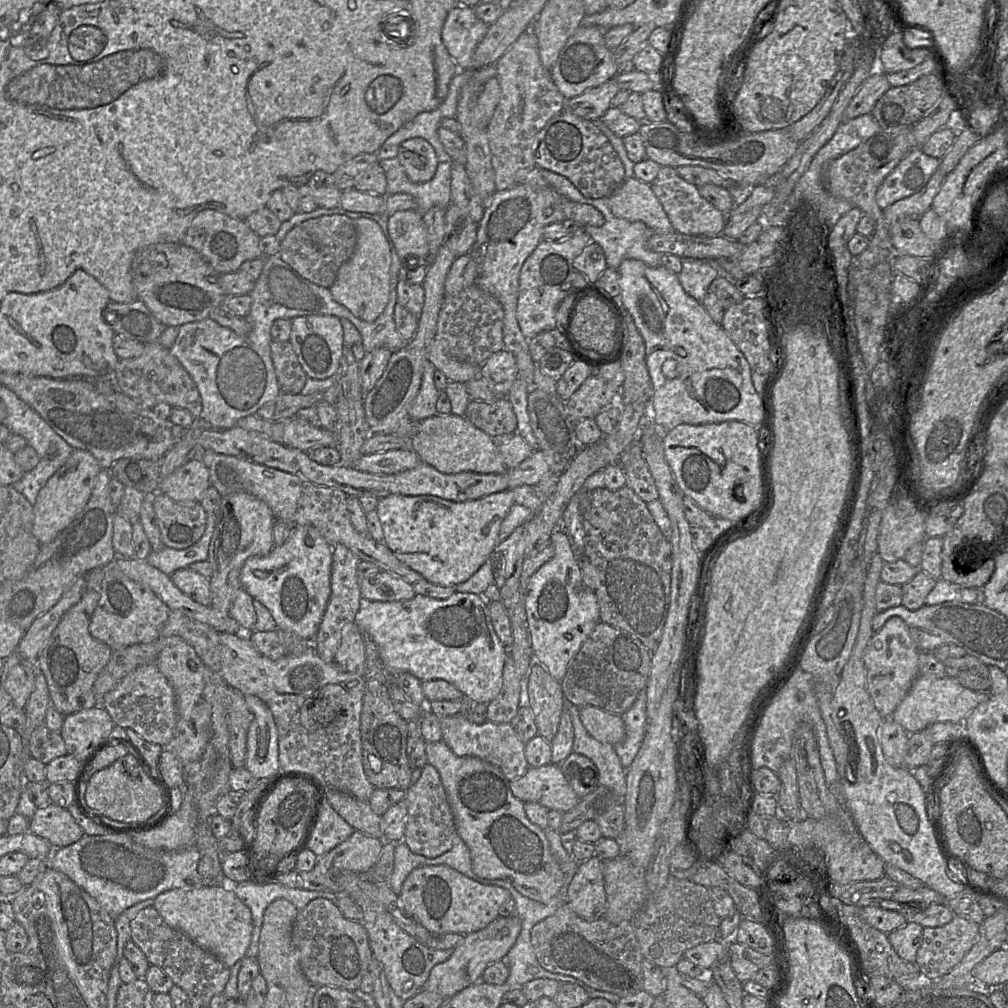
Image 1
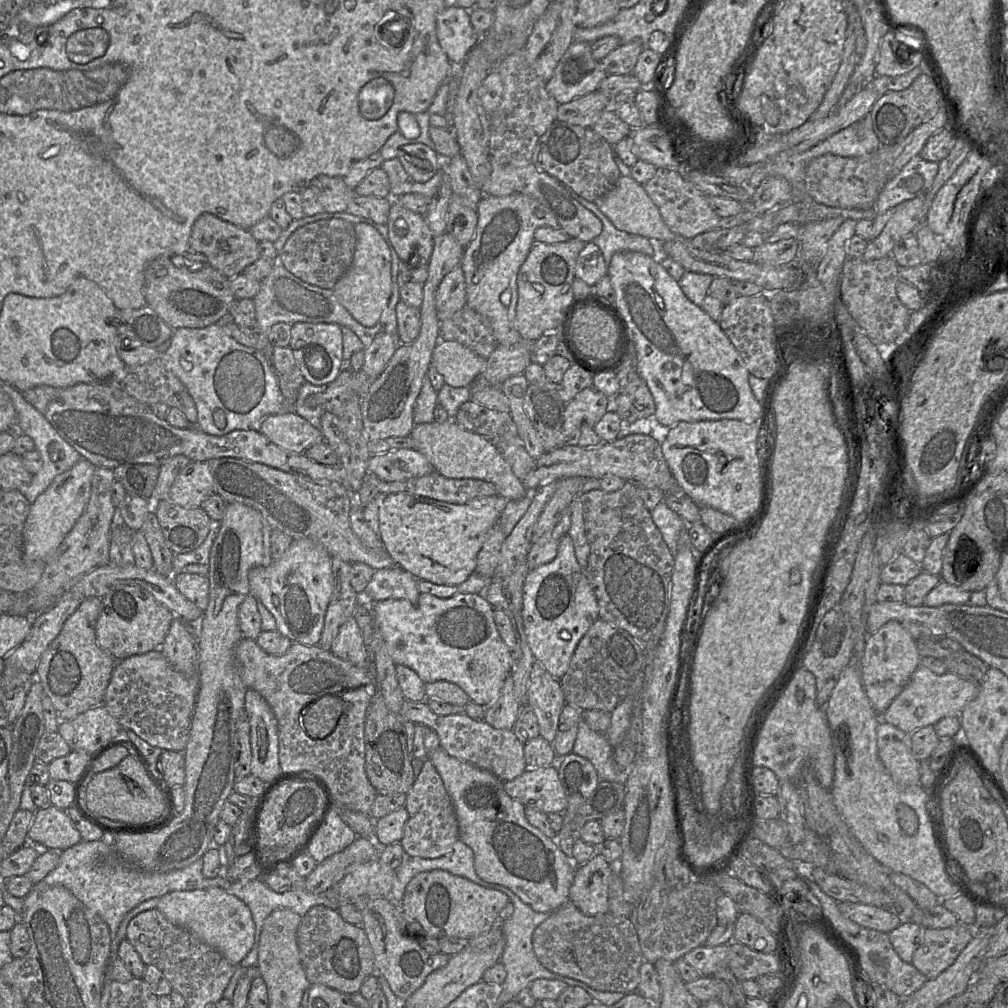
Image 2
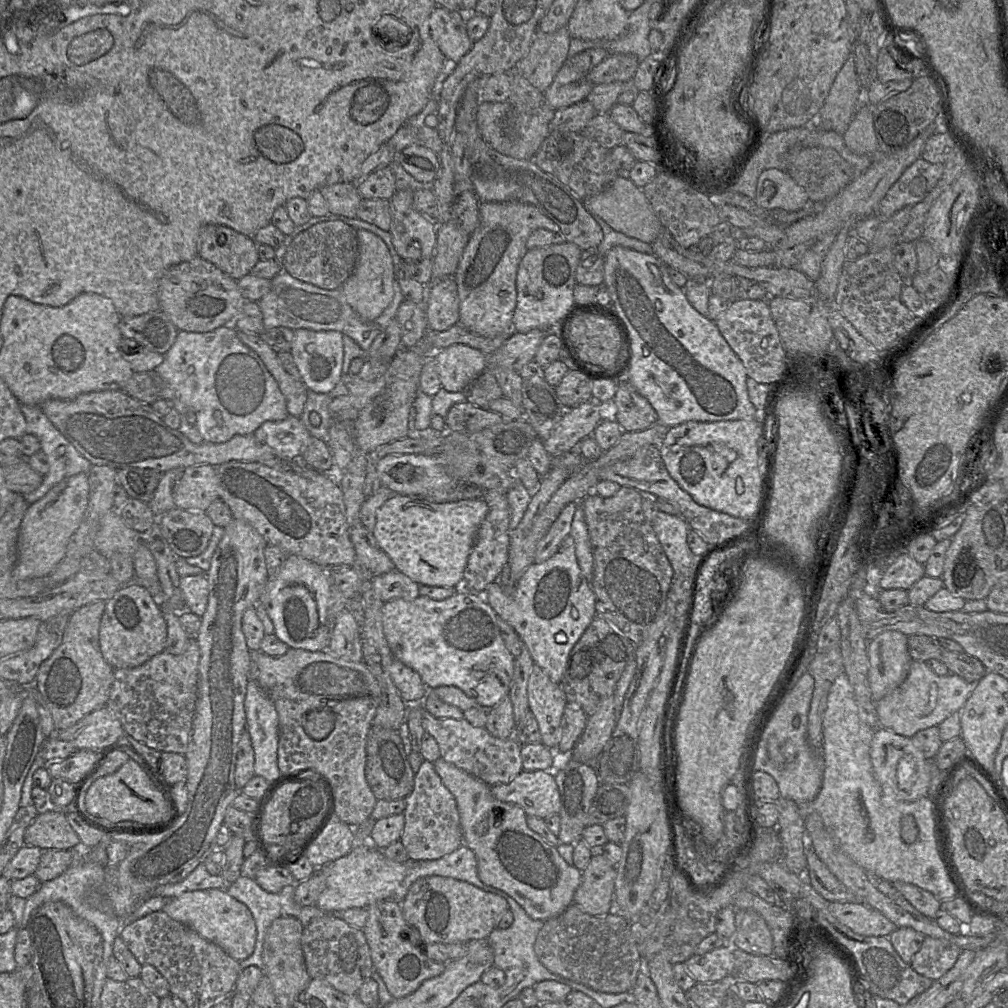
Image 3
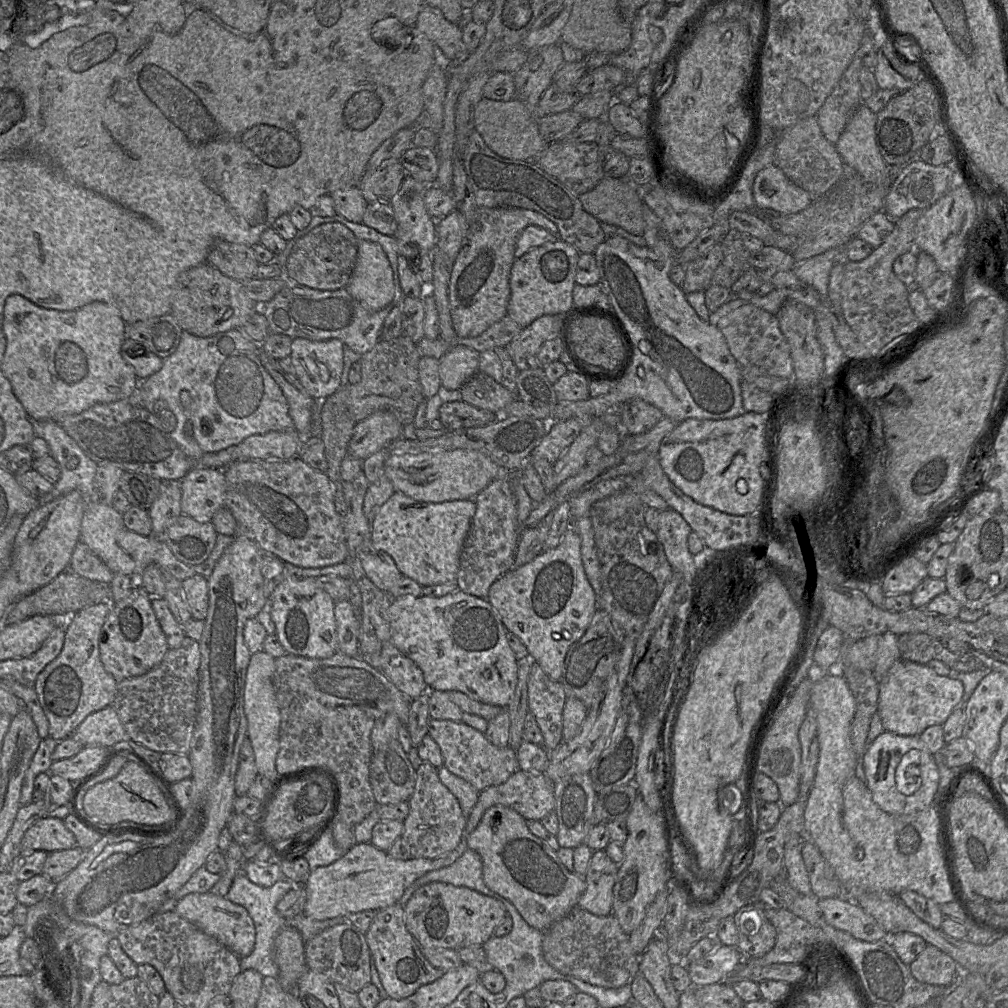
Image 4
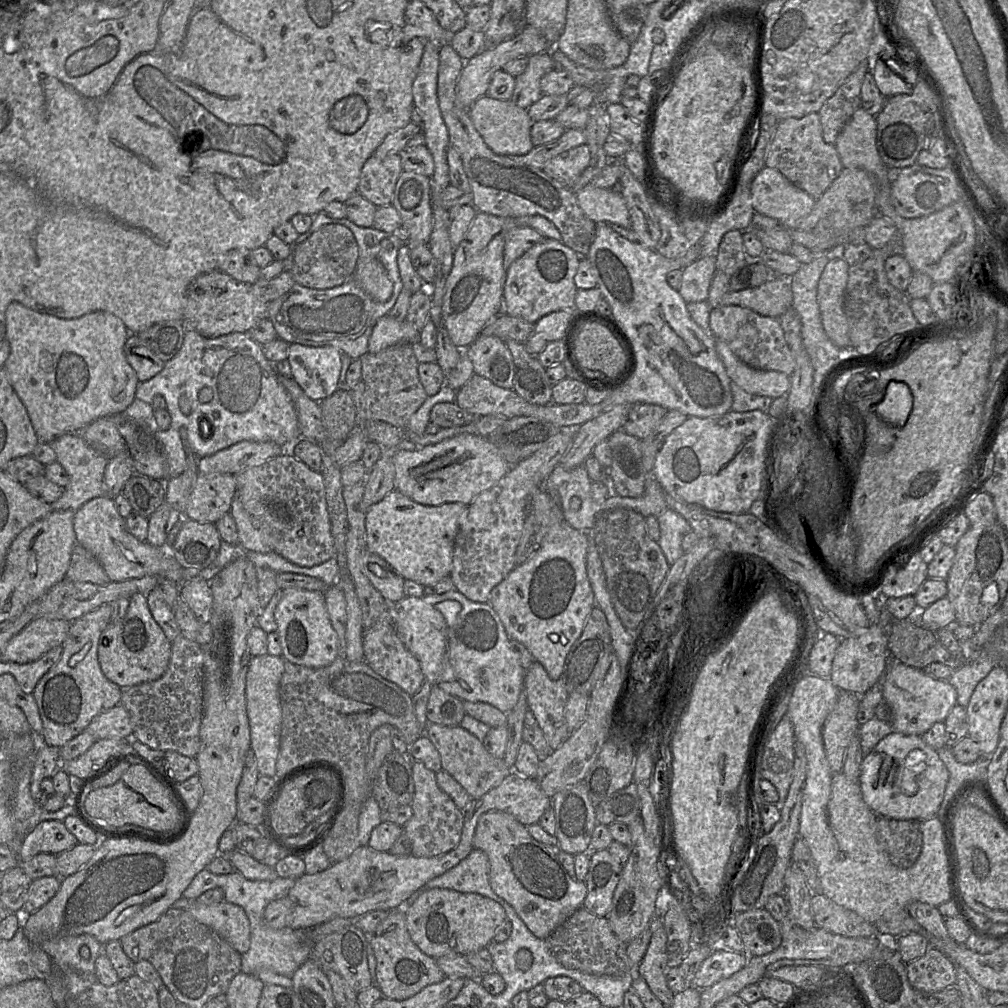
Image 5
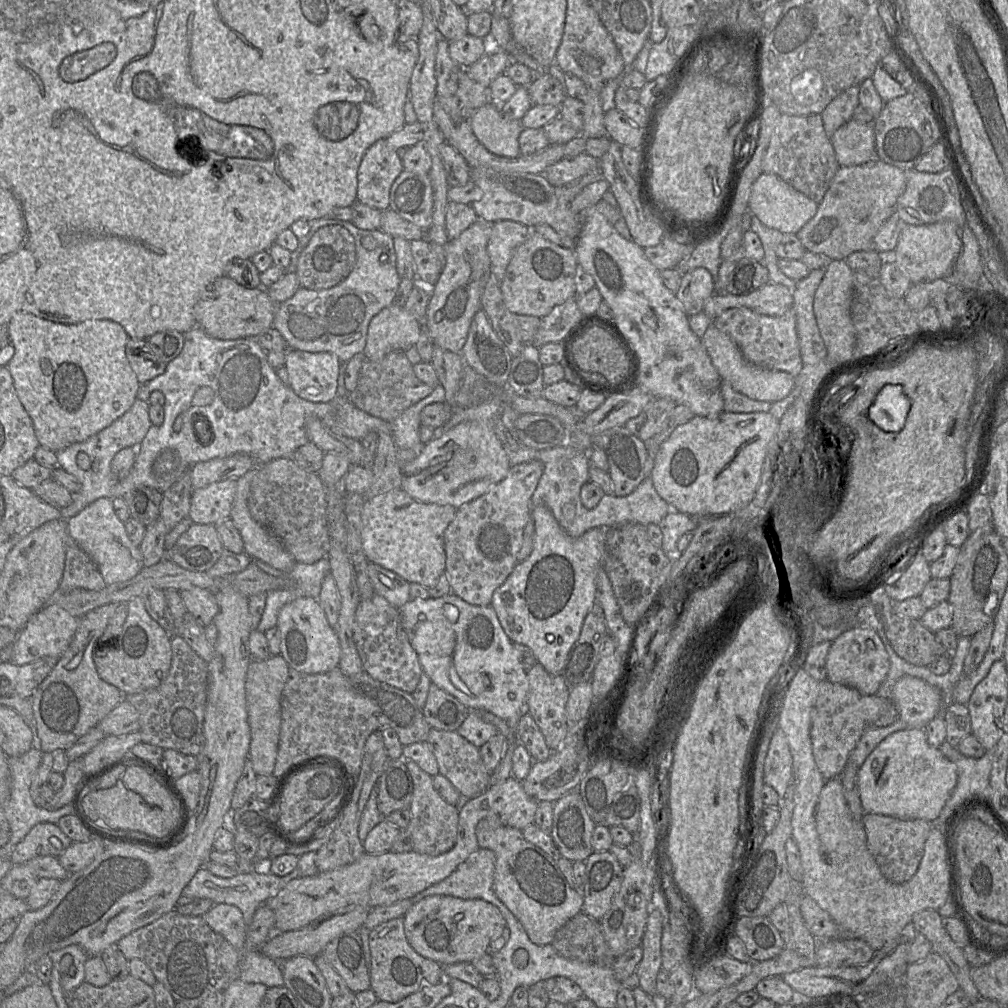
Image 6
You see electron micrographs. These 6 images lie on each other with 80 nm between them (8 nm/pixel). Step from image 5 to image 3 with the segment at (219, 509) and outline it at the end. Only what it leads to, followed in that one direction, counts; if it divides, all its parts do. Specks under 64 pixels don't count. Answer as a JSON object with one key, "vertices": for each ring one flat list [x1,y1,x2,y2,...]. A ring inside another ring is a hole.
{"vertices":[[199,464,185,468,174,494,177,508,205,512,219,498,219,483,215,467]]}

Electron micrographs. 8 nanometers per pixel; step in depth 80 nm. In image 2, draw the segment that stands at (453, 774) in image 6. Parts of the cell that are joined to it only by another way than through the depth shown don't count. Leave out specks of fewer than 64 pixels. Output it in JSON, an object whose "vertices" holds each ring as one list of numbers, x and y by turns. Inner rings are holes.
{"vertices":[[405,699,400,717,432,729,439,737,440,748,447,754,490,772,502,782,515,779,527,769,524,744,518,740,512,729,496,729,484,720,471,719,465,713,437,715,429,708,426,701,413,702]]}

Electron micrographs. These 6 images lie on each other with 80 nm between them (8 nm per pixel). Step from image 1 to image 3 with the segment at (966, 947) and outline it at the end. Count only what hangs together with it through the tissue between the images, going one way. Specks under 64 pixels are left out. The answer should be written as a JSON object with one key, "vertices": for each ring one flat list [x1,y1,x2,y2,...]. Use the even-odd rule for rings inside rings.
{"vertices":[[925,936,910,966,918,974,936,980,952,968,961,951,947,941]]}

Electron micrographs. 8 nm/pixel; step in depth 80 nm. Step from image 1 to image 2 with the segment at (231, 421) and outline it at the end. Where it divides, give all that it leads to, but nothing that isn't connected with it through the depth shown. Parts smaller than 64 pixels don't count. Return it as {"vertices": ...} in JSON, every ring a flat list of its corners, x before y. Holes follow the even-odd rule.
{"vertices":[[275,261,275,265,270,274,260,281,260,289,253,298,256,311,255,330,258,334,268,337,270,328,279,322,285,322,291,325,297,322,336,323,341,327,345,326,351,329,362,341,364,347,368,348,378,333,398,334,396,305,401,300,398,272,391,272,391,281,392,293,386,308,374,326,365,327,338,301,333,290,320,288,304,282,289,272,278,261],[215,323,204,328,182,327,174,330,169,347,161,353,161,361,187,388,197,409,197,425,194,426,207,434,222,436,233,430,259,431,262,420,267,416,293,410,287,406,279,387,278,375,268,359,267,352,239,343,220,324],[215,410,222,410,225,413,224,428,215,425,213,419]]}

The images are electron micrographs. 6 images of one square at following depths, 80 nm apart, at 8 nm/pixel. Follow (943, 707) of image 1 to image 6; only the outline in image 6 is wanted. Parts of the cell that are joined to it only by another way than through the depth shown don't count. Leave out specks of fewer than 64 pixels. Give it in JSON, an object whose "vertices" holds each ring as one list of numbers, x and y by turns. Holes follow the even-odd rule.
{"vertices":[[905,675,895,684,892,701,908,727,924,728,943,712,942,694,926,681]]}

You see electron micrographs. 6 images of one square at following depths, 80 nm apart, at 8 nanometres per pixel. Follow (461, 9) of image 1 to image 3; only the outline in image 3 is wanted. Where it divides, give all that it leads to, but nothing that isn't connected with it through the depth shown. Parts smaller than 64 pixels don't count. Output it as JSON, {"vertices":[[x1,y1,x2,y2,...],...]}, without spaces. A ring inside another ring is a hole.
{"vertices":[[436,6,429,16,430,34,445,58,458,62,473,42,466,30,467,13]]}

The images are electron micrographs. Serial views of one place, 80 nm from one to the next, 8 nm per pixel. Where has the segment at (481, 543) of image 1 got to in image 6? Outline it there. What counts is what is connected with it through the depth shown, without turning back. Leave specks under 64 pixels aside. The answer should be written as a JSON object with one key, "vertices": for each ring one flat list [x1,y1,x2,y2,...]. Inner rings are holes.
{"vertices":[[401,488,365,500,361,511,361,539,366,559,396,573,408,583,417,583,427,589,435,587,445,571,444,532,454,519,456,511,452,505,428,504,415,500]]}

